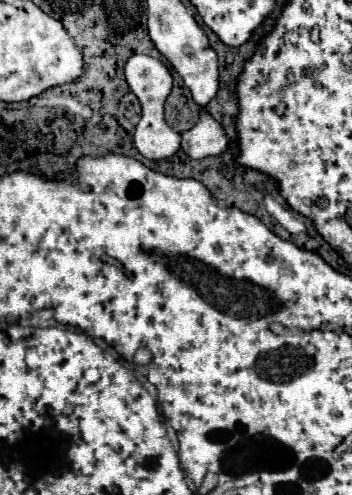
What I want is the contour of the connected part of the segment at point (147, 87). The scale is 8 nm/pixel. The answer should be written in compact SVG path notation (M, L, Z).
M132 55L126 61L124 73L126 73L126 81L128 81L130 91L138 97L138 101L142 105L142 115L140 115L140 121L136 125L136 133L133 135L133 143L136 145L136 149L146 159L152 159L152 161L172 157L180 149L180 135L176 131L172 131L164 121L164 101L172 89L172 75L170 75L168 67L154 57Z

